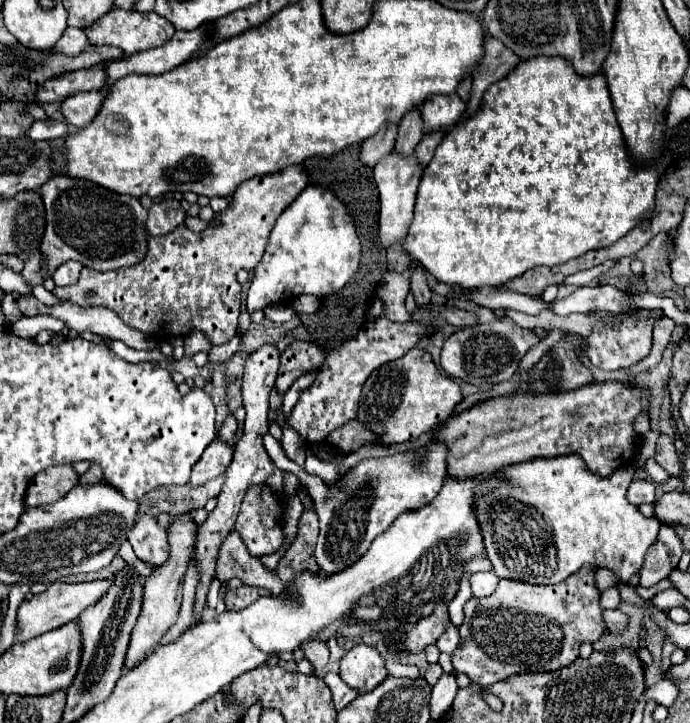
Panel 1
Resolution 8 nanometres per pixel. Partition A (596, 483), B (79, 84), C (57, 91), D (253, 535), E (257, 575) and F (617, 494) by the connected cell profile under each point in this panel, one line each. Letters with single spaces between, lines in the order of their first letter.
A F
B C
D
E

